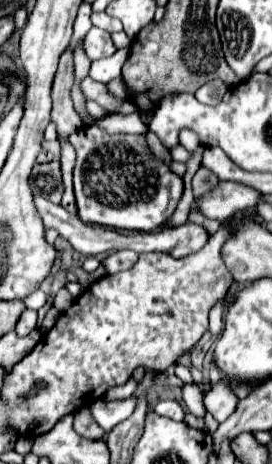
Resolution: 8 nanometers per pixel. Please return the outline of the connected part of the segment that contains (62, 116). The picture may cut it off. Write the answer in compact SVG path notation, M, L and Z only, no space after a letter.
M67 47L59 59L59 67L53 81L53 111L51 121L57 125L57 135L67 139L73 131L77 131L83 123L73 109L71 101L71 87L73 87L73 51Z

